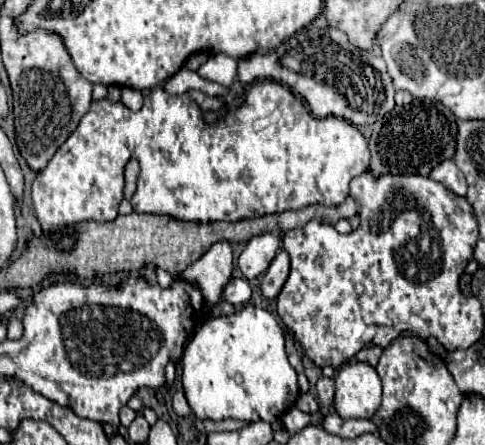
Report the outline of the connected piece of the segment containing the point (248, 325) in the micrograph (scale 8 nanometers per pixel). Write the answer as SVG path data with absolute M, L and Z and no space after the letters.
M245 305L233 315L221 315L209 319L187 343L183 357L183 389L193 409L195 417L223 421L223 419L239 419L239 421L277 421L289 407L295 405L299 397L297 387L297 371L293 371L287 353L285 353L285 335L277 317L273 317L267 309Z

